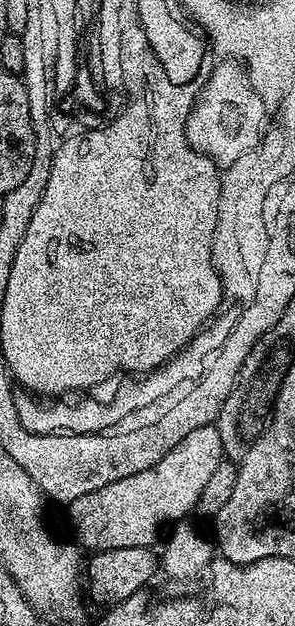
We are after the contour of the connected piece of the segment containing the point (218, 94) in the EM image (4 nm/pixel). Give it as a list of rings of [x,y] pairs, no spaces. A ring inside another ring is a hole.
[[[210,74],[186,121],[188,144],[213,158],[217,166],[221,162],[234,162],[242,150],[258,150],[268,125],[264,100],[260,100],[256,90],[250,90],[246,78],[242,78],[242,82],[238,82],[238,78],[242,78],[242,74]],[[222,78],[230,78],[230,82],[222,82]],[[226,86],[230,86],[230,90],[226,90]]]

